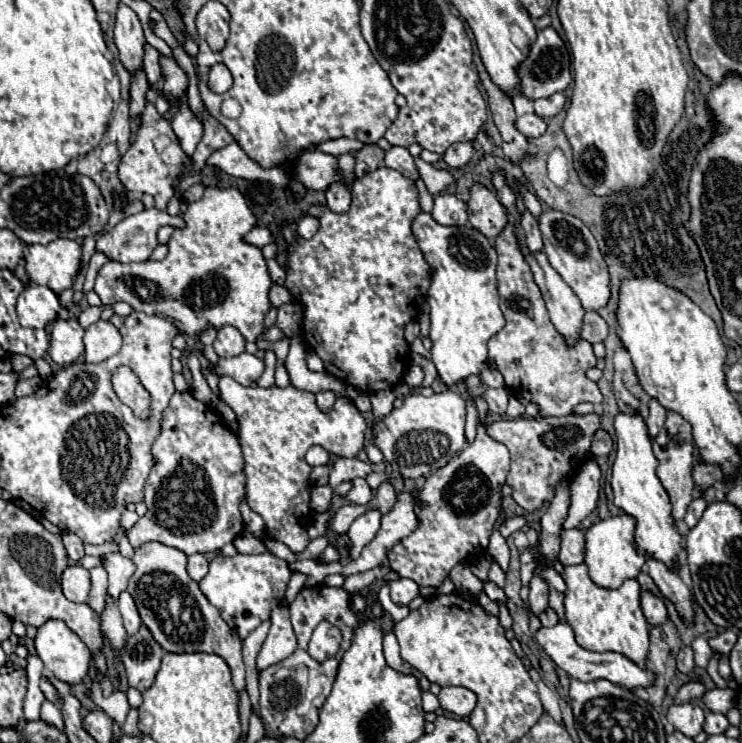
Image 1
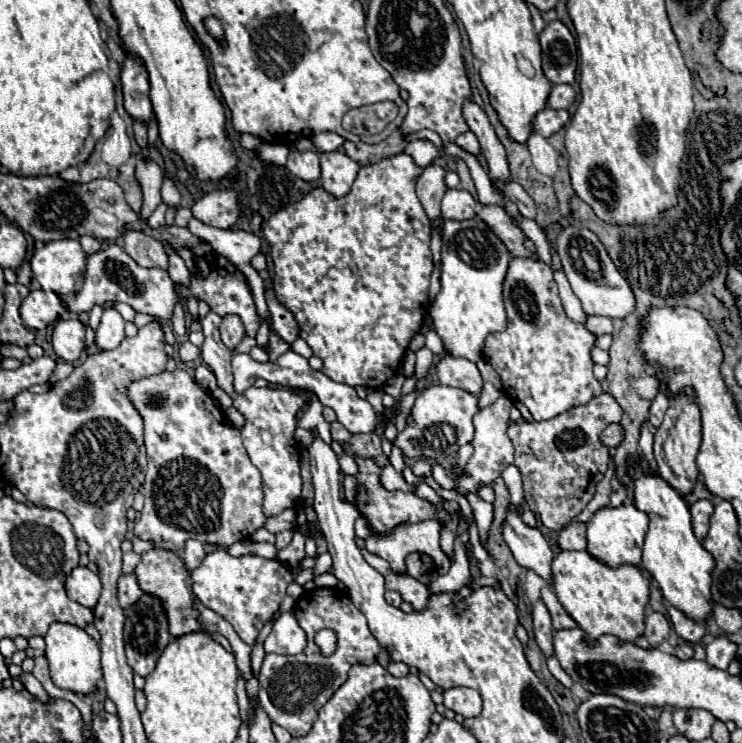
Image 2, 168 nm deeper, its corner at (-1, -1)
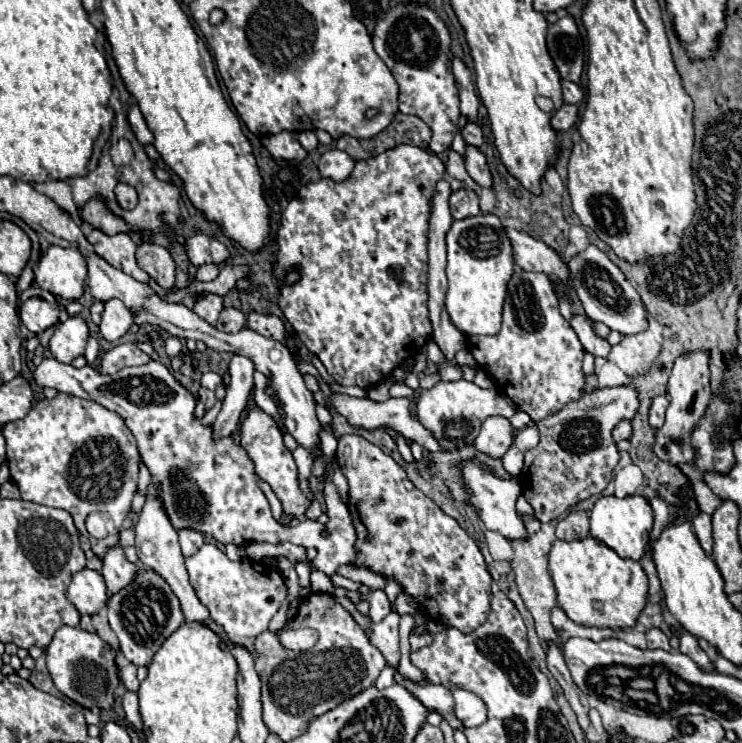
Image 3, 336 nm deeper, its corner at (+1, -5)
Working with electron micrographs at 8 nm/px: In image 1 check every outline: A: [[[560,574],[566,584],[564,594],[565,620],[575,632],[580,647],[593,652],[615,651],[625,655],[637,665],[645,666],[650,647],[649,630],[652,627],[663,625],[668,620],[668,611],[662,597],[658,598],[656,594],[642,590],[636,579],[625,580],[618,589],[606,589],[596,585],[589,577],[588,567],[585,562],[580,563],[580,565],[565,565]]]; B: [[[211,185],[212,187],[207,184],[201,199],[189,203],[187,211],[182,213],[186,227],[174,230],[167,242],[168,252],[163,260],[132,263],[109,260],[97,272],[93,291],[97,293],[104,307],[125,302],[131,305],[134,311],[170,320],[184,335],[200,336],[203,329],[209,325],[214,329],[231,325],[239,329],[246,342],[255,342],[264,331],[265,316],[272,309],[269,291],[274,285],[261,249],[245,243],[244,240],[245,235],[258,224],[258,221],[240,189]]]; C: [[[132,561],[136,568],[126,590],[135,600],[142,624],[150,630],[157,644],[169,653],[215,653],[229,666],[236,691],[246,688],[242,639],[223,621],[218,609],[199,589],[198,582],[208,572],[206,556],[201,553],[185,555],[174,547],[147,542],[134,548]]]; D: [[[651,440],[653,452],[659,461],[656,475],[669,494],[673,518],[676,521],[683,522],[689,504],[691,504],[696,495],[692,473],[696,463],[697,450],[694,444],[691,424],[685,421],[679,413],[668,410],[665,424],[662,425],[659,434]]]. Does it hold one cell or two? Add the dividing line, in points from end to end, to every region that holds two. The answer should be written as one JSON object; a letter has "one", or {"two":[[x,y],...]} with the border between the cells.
{"A":{"two":[[642,590],[639,595],[639,603],[642,615],[650,627]]},"B":"one","C":{"two":[[188,555],[185,567],[187,573],[197,582]]},"D":"one"}

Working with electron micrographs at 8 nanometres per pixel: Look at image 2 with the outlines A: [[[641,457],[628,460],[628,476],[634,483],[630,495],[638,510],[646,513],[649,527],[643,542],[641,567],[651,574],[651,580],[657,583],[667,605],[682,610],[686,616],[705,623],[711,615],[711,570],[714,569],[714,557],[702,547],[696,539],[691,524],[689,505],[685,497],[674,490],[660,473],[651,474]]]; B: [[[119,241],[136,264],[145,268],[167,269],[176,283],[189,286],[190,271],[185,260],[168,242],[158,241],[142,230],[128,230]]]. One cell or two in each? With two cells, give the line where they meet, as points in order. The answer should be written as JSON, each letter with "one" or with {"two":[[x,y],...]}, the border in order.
{"A":"one","B":{"two":[[161,241],[167,257],[167,269]]}}

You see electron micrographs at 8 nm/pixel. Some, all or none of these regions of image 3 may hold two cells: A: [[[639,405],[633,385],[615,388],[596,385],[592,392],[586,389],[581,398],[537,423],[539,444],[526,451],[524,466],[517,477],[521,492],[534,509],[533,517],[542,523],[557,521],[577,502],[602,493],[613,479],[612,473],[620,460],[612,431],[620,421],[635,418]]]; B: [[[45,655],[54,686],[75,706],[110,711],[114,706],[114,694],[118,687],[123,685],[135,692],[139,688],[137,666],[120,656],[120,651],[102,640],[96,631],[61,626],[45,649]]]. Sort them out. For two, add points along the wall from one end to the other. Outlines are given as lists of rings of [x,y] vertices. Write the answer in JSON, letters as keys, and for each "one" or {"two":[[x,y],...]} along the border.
{"A":"one","B":{"two":[[120,656],[116,662],[121,684]]}}

